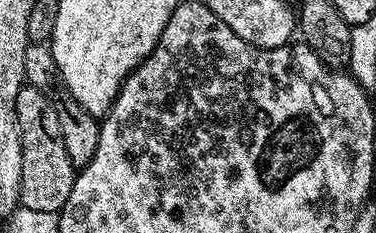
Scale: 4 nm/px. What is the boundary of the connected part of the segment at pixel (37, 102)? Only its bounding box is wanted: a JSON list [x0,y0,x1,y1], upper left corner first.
[17,85,77,213]

